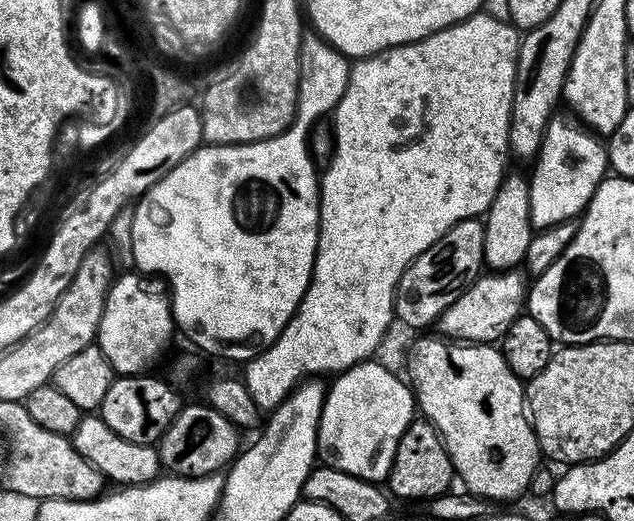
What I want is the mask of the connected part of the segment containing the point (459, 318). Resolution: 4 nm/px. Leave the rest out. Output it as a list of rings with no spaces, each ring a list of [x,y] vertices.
[[[503,269],[501,271],[486,271],[477,277],[475,281],[469,282],[465,291],[438,316],[436,329],[443,338],[454,343],[477,343],[480,345],[494,345],[501,342],[505,337],[508,327],[517,317],[523,316],[524,306],[528,301],[528,277],[525,272],[518,269]]]

